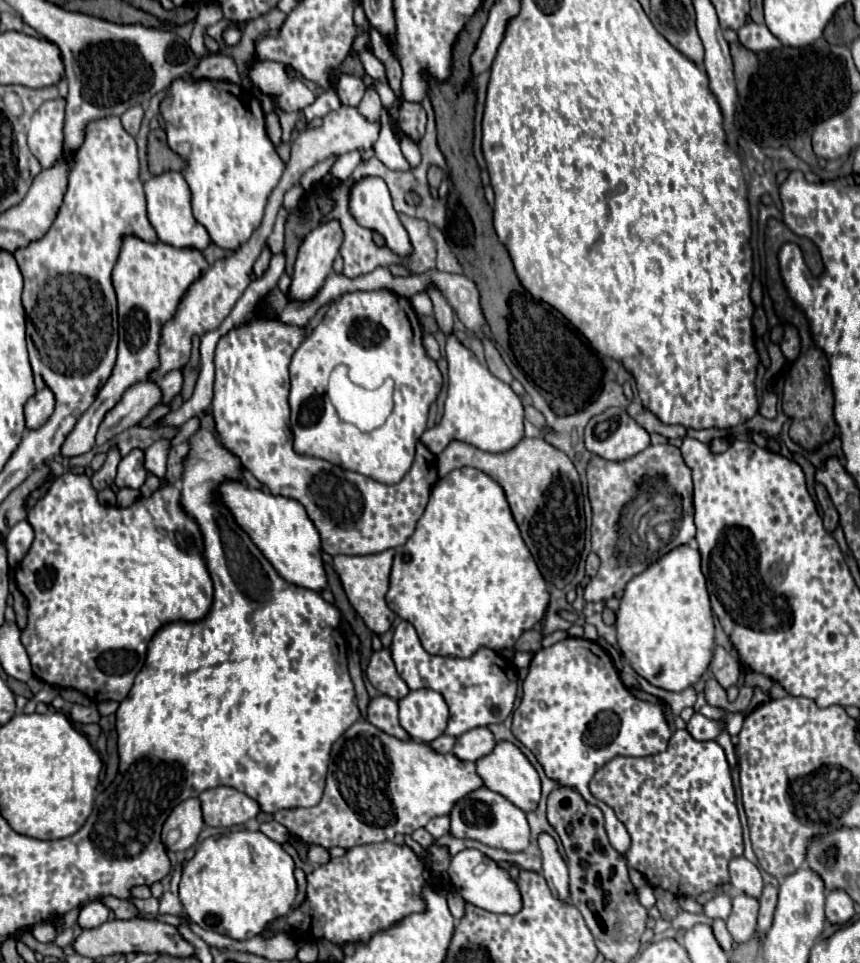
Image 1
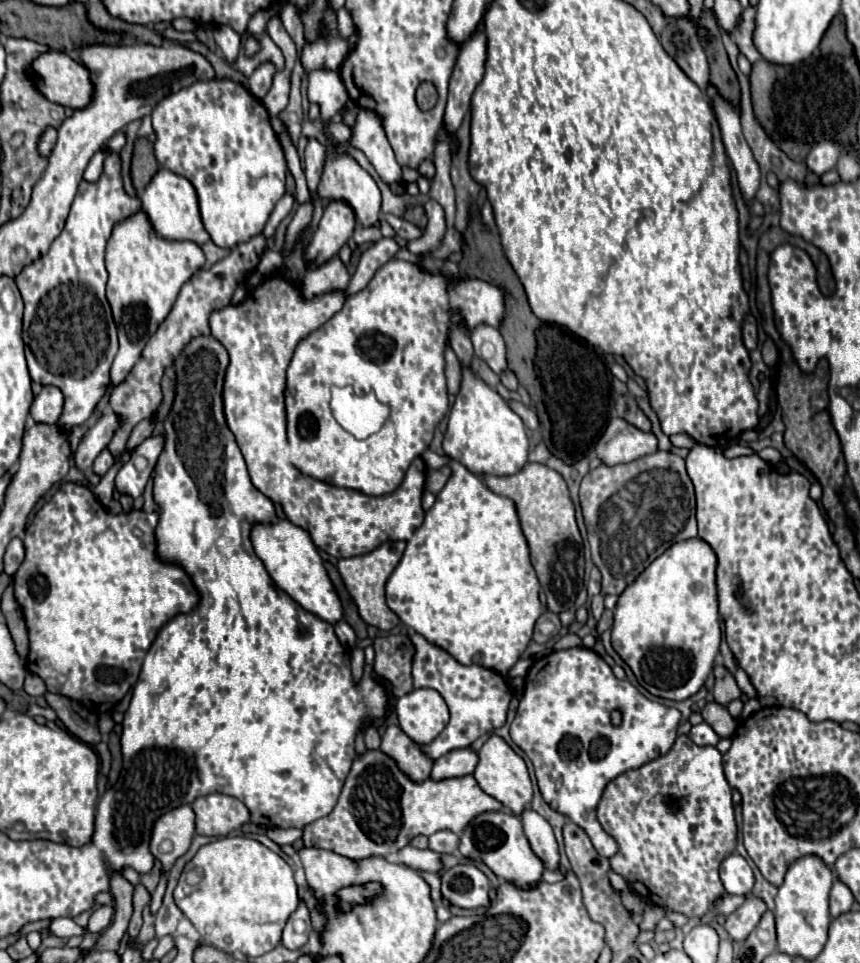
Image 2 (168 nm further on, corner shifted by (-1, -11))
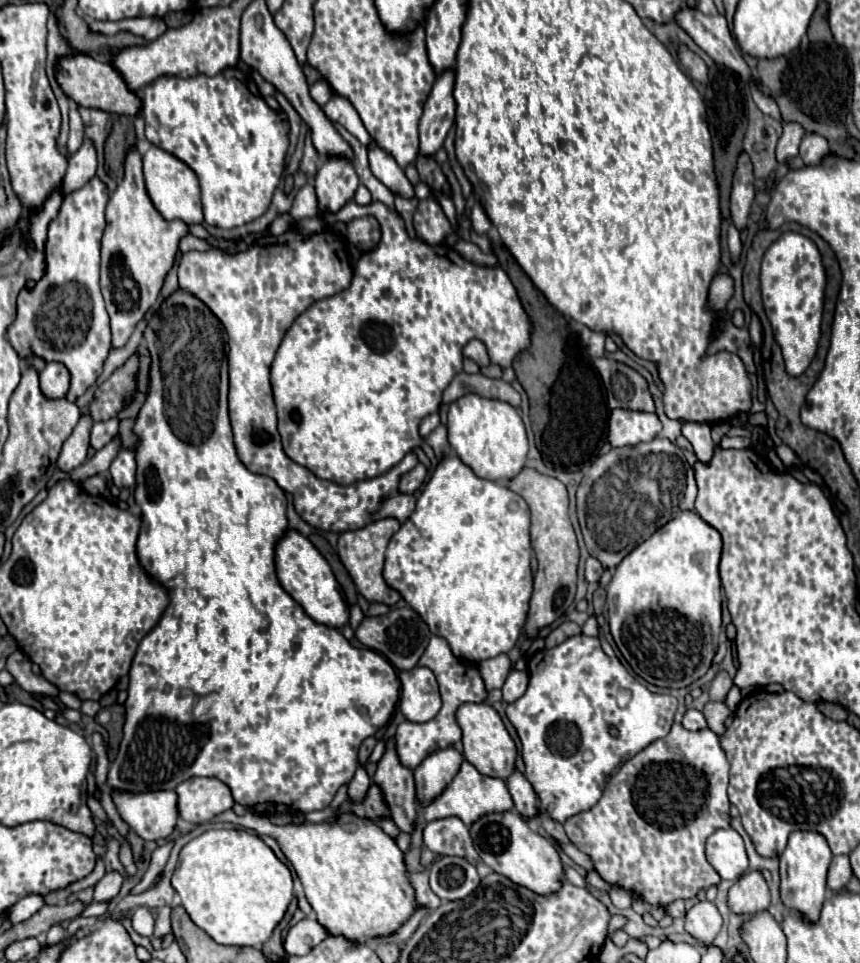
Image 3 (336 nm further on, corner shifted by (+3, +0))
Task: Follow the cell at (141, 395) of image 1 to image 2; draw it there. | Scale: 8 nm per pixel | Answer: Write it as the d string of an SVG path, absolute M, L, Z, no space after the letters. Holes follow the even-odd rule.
M113 412L103 414L95 426L91 426L85 436L81 438L75 454L73 454L73 462L81 472L87 472L93 468L93 460L97 458L97 454L107 448L107 444L113 438L113 432L119 428L119 418Z

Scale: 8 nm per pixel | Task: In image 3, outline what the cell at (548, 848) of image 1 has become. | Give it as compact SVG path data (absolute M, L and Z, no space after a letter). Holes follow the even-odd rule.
M515 771L509 779L507 779L507 787L509 793L513 797L515 809L523 819L535 819L539 817L539 805L537 805L537 793L533 791L531 783L519 773Z

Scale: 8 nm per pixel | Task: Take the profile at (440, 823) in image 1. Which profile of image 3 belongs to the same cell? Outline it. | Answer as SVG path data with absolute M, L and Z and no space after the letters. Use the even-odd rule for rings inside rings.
M457 817L435 819L423 829L423 843L439 855L457 855L477 863L477 851L469 837L469 829Z

